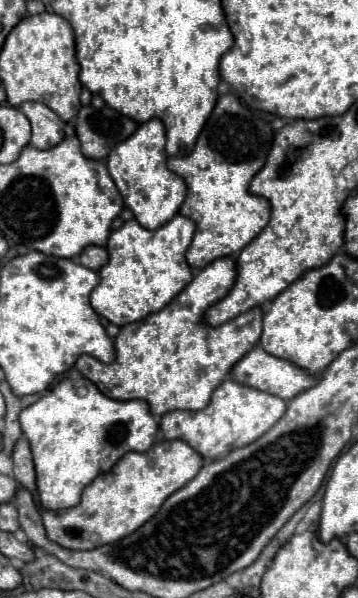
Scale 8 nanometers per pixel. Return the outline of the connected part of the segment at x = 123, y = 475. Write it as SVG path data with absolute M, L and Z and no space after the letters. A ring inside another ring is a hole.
M183 440L157 442L149 452L129 452L83 490L77 506L57 512L41 510L47 538L69 550L93 550L117 542L143 526L175 490L185 486L199 472L201 466L203 458Z

